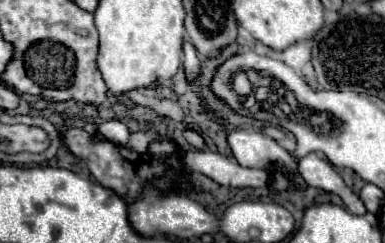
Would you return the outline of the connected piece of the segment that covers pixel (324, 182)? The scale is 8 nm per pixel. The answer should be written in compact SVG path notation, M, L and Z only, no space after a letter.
M309 153L301 157L297 163L301 176L309 186L337 193L343 199L345 207L355 215L367 213L361 199L345 185L345 181L339 177L339 173L333 169L333 165L327 159L321 159L315 153Z

